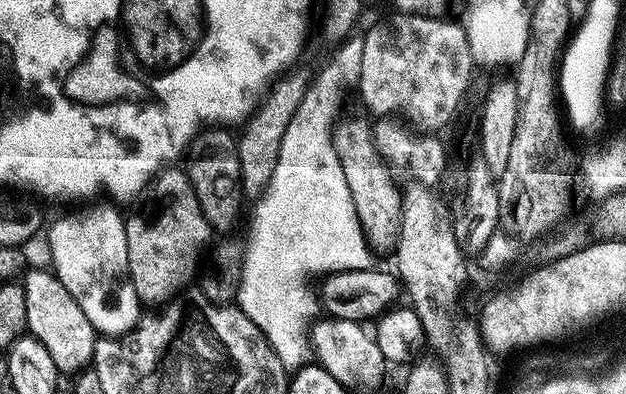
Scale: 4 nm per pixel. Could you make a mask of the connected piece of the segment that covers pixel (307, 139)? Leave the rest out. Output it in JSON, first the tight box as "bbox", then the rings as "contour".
{"bbox":[235,36,375,371],"contour":[[[349,36],[343,44],[336,46],[330,53],[333,54],[330,55],[329,62],[318,73],[315,73],[312,80],[308,82],[307,95],[303,99],[303,103],[299,103],[299,111],[295,111],[295,115],[291,115],[291,123],[287,123],[287,135],[283,135],[283,143],[279,147],[279,163],[275,163],[275,175],[271,175],[271,183],[265,188],[265,194],[254,204],[257,206],[253,209],[253,222],[249,225],[249,242],[244,242],[243,245],[241,286],[235,291],[235,297],[237,297],[235,298],[236,304],[245,312],[247,319],[251,319],[251,323],[255,323],[255,327],[259,327],[259,331],[263,331],[267,343],[271,343],[275,355],[279,355],[279,359],[285,365],[286,370],[289,371],[300,369],[302,365],[310,360],[311,348],[308,332],[311,322],[319,313],[318,298],[312,290],[311,292],[309,291],[309,285],[305,282],[305,277],[311,276],[312,273],[328,275],[347,272],[349,269],[372,269],[375,265],[375,261],[373,261],[374,250],[366,240],[365,232],[361,227],[359,218],[357,218],[355,203],[351,197],[351,187],[347,187],[347,175],[343,175],[343,167],[339,167],[339,155],[335,155],[335,147],[333,146],[333,127],[335,118],[338,116],[336,113],[341,107],[341,100],[344,99],[345,92],[352,85],[354,88],[361,79],[361,72],[363,71],[363,36]]]}

